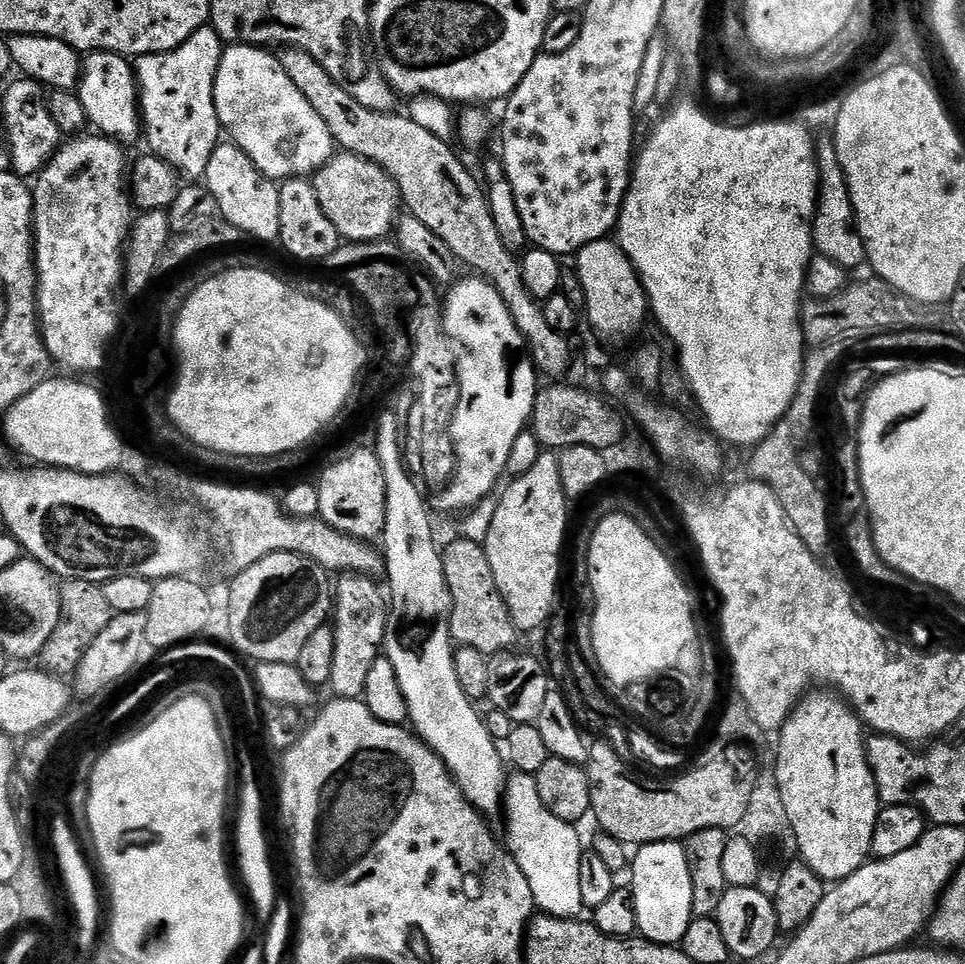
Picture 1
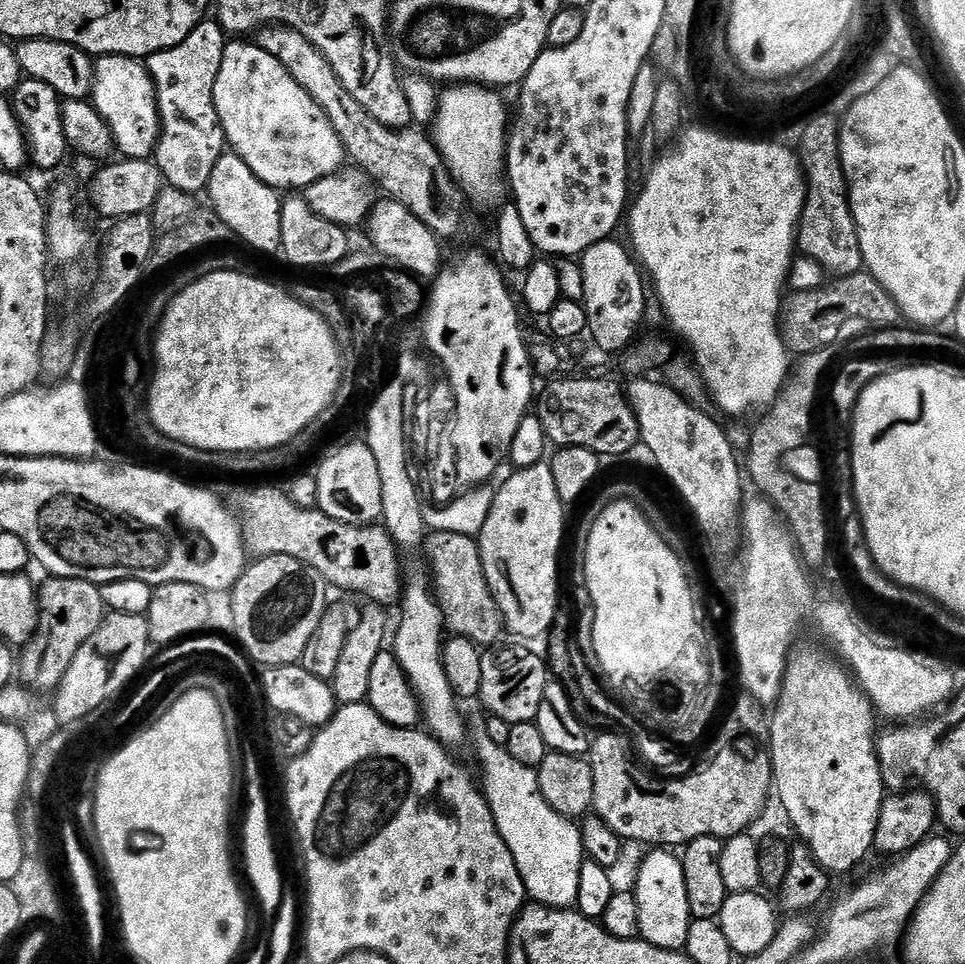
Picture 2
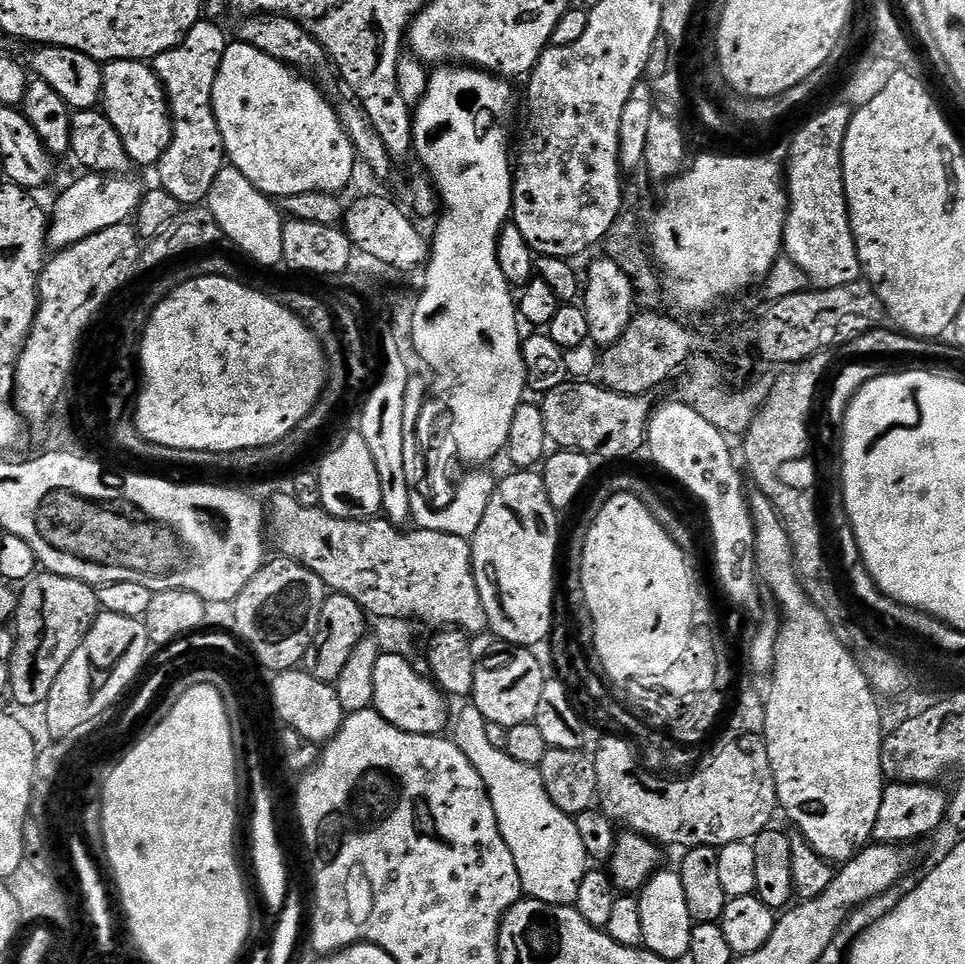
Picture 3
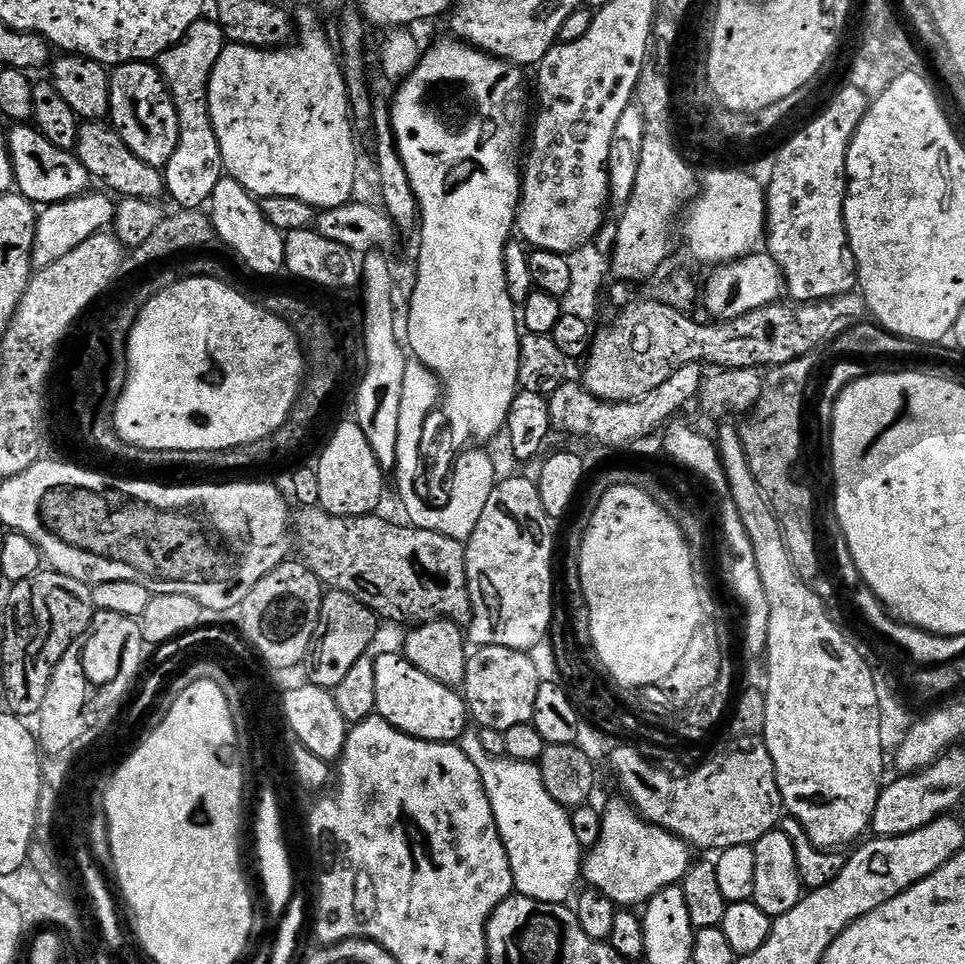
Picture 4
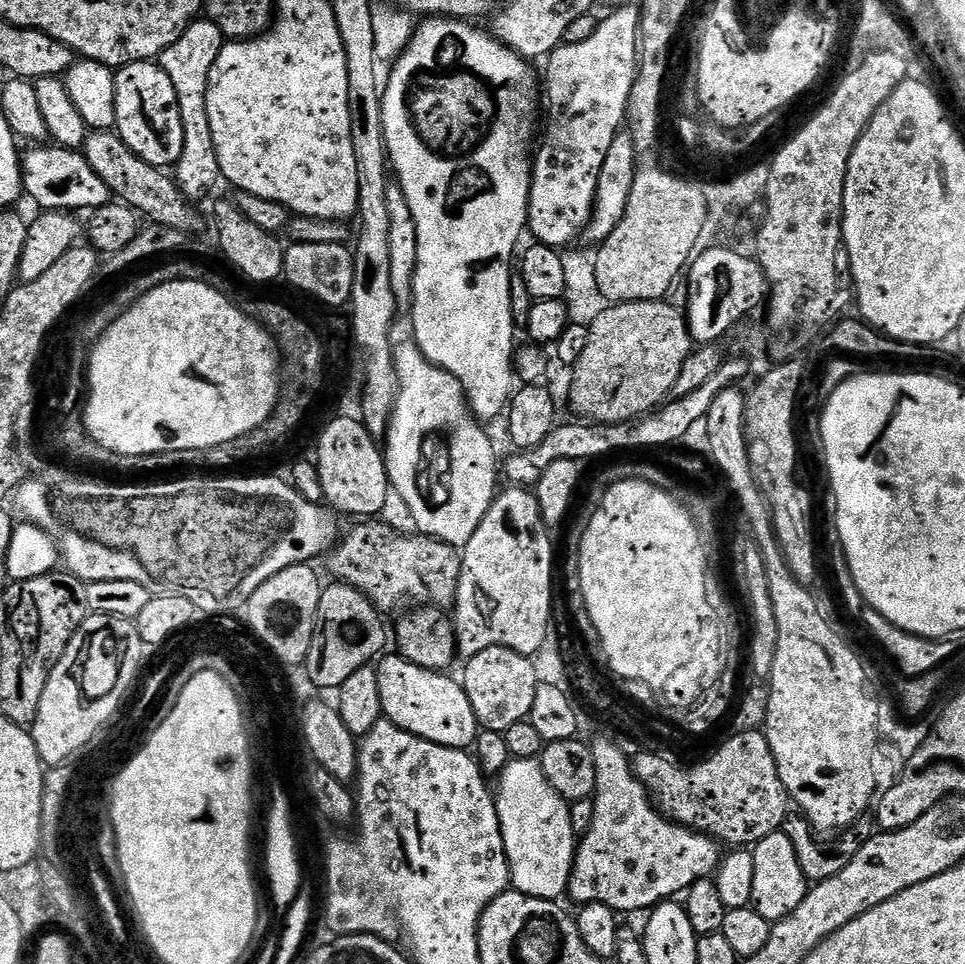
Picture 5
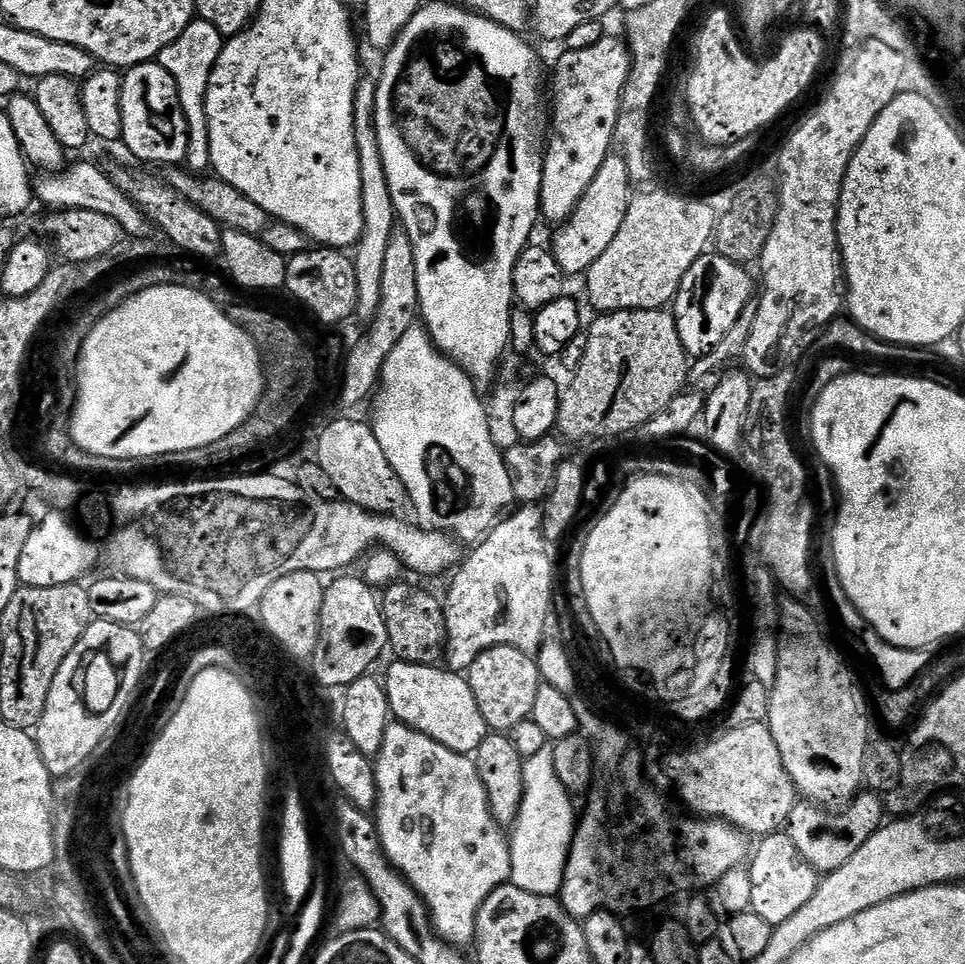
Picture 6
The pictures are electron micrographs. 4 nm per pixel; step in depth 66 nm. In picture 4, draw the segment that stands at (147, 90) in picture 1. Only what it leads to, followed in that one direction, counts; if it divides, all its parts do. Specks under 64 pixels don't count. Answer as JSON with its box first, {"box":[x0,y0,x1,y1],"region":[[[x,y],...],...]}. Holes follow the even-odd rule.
{"box":[158,18,226,210],"region":[[[201,18],[194,22],[194,26],[190,26],[188,33],[173,48],[166,49],[158,58],[160,74],[168,85],[180,127],[178,150],[174,150],[174,158],[170,158],[162,170],[164,187],[167,195],[172,195],[173,202],[177,204],[175,207],[180,210],[203,209],[212,199],[214,186],[218,186],[218,182],[226,176],[208,101],[210,78],[225,46],[224,31],[220,29],[219,23],[212,18]]]}

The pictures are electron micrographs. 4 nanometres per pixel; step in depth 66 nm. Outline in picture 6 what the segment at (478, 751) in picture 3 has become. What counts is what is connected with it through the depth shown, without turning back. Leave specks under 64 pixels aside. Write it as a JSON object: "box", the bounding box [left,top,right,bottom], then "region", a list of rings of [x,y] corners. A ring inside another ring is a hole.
{"box":[507,750,578,898],"region":[[[545,750],[534,754],[529,760],[523,761],[523,796],[515,819],[511,821],[512,836],[507,837],[508,853],[510,854],[510,883],[524,890],[526,894],[538,894],[550,898],[559,893],[564,877],[564,866],[568,861],[568,850],[572,845],[572,834],[578,823],[578,818],[570,808],[571,795],[558,782],[554,774],[554,762],[551,751]]]}

